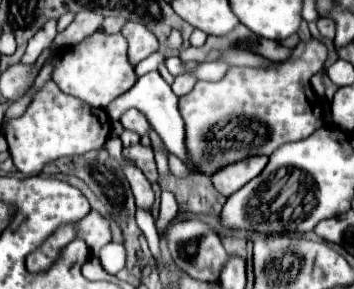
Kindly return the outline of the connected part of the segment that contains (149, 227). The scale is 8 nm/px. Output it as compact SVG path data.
M139 207L136 208L135 218L138 227L141 229L148 241L152 255L156 260L159 261L161 259L160 236L156 229L155 219L149 210Z

